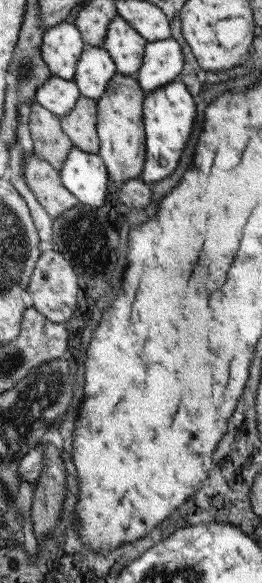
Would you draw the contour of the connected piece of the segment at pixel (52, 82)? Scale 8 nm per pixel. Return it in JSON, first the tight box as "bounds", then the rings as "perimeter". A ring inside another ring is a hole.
{"bounds":[34,76,81,118],"perimeter":[[[50,76],[44,85],[36,89],[34,100],[47,111],[62,118],[68,116],[81,97],[76,82]]]}

